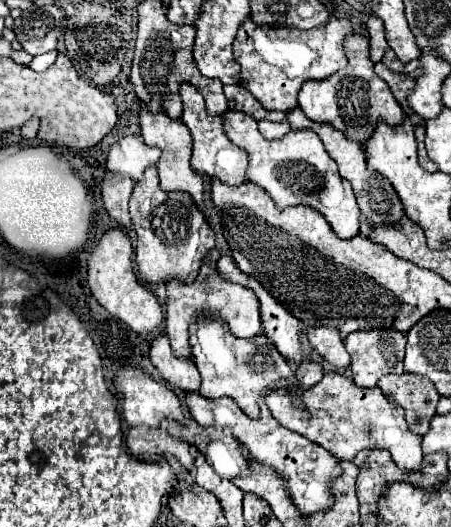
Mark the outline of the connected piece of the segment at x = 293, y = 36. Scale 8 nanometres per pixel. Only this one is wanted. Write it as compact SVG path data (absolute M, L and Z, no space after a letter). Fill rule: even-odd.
M251 18L243 22L239 28L235 42L233 42L233 56L237 64L241 66L241 86L247 88L263 104L263 108L269 110L279 110L279 112L289 112L291 108L297 106L297 92L307 80L325 80L327 76L343 70L347 66L347 56L343 52L345 38L353 32L351 22L347 18L329 18L325 24L315 26L311 30L295 30L295 28L263 28L257 26Z

